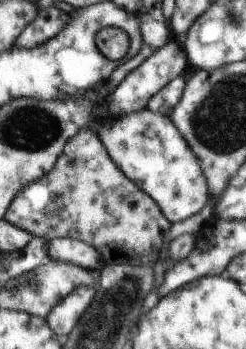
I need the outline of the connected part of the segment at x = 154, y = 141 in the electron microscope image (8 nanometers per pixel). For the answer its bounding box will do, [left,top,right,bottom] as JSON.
[90,104,209,223]

